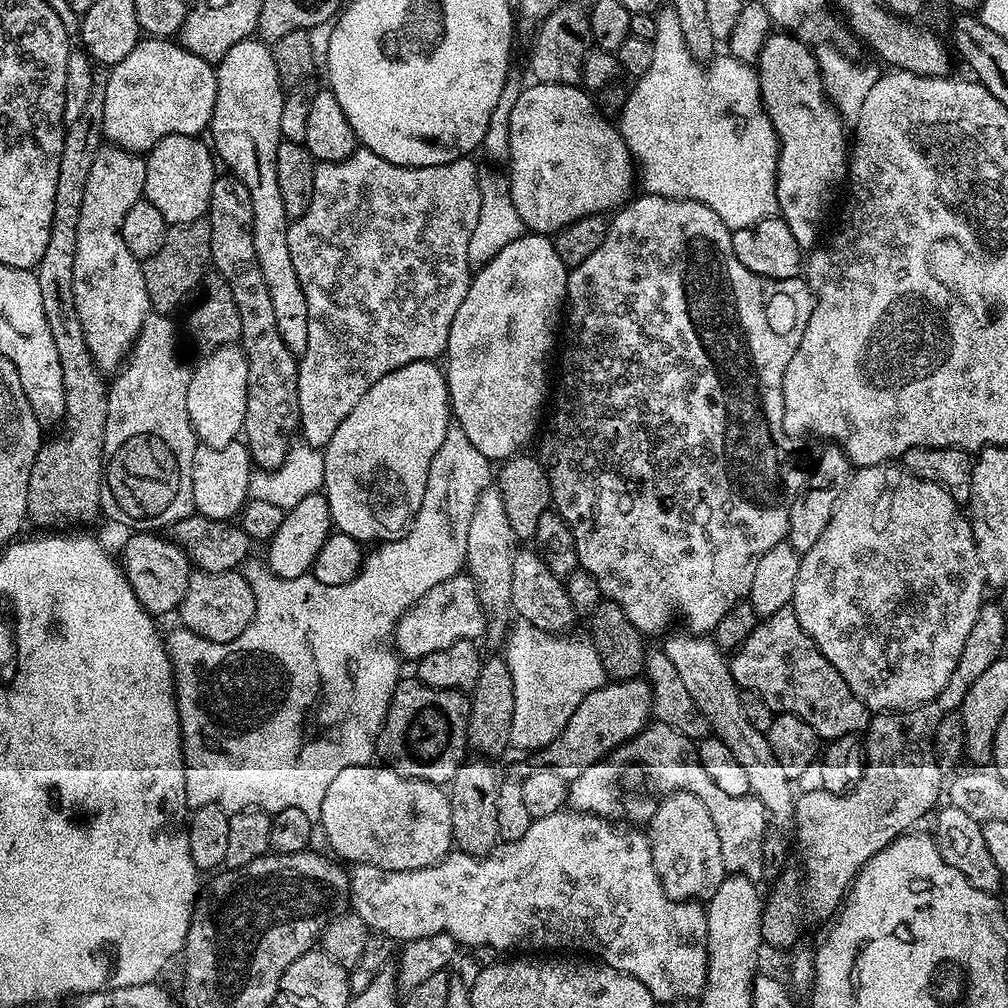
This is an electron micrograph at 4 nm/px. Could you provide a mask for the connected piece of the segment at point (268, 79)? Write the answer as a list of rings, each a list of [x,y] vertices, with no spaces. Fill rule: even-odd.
[[[249,38],[230,46],[215,69],[218,98],[214,102],[210,144],[215,155],[228,163],[227,171],[241,179],[244,164],[248,164],[256,152],[264,152],[268,160],[276,160],[282,139],[280,123],[286,89],[280,84],[271,47],[259,38]]]

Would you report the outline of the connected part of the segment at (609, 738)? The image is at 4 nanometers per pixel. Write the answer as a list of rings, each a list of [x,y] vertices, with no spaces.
[[[647,679],[612,680],[598,690],[586,694],[578,702],[578,710],[570,714],[570,722],[551,740],[545,748],[539,749],[539,763],[546,768],[555,768],[557,772],[575,774],[594,766],[609,756],[619,744],[625,744],[634,738],[650,723],[652,707],[652,687]]]

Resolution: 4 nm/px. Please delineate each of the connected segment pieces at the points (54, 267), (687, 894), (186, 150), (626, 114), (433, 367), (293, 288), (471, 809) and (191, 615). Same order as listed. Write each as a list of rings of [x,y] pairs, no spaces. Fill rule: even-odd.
[[[104,66],[94,67],[94,90],[90,90],[90,98],[86,107],[82,109],[82,115],[78,122],[67,125],[64,134],[64,145],[62,146],[62,162],[58,162],[58,187],[54,189],[54,218],[50,222],[50,242],[46,242],[46,254],[42,254],[40,263],[34,271],[38,278],[38,287],[42,290],[42,310],[46,310],[46,323],[50,325],[50,334],[54,334],[54,346],[58,346],[58,362],[62,362],[62,384],[66,394],[66,410],[59,425],[57,436],[52,436],[43,441],[34,458],[34,466],[30,466],[30,486],[28,487],[28,515],[27,519],[36,524],[88,524],[97,515],[101,515],[100,495],[104,485],[104,439],[106,438],[106,406],[108,405],[108,384],[105,373],[94,362],[90,354],[90,346],[86,346],[86,334],[82,334],[82,322],[78,322],[78,310],[74,306],[74,250],[78,250],[78,222],[82,215],[82,198],[86,195],[86,182],[90,178],[90,170],[94,167],[94,158],[98,158],[98,150],[105,143],[104,119],[102,110],[106,110],[106,82],[108,81],[109,69]]]
[[[670,792],[656,805],[656,813],[646,825],[646,835],[652,847],[654,870],[666,890],[666,894],[675,900],[694,900],[707,902],[722,886],[726,869],[722,862],[722,846],[718,842],[718,830],[714,830],[714,818],[706,810],[706,802],[689,792]]]
[[[167,136],[147,153],[143,199],[149,200],[158,209],[158,214],[162,214],[169,226],[194,222],[208,211],[210,190],[218,169],[213,149],[202,141],[195,136]]]
[[[677,35],[674,42],[676,43],[676,52],[671,52],[668,48],[656,47],[650,70],[646,70],[646,74],[638,77],[633,83],[636,85],[631,85],[626,98],[626,106],[618,109],[618,116],[620,116],[618,131],[621,138],[626,142],[628,152],[638,169],[639,183],[641,180],[642,183],[648,184],[646,192],[649,196],[702,202],[702,206],[710,206],[710,210],[714,210],[714,214],[718,214],[718,218],[722,218],[724,225],[733,230],[754,226],[759,220],[773,219],[780,211],[778,198],[776,197],[776,171],[778,170],[778,158],[780,157],[780,140],[776,136],[768,112],[764,109],[764,99],[760,93],[759,71],[751,64],[744,64],[741,60],[736,60],[730,54],[717,55],[707,61],[705,66],[690,54],[690,50],[686,46],[686,38]]]
[[[419,360],[410,362],[398,370],[390,370],[390,374],[386,374],[386,378],[378,378],[378,382],[374,382],[374,386],[370,386],[370,390],[366,390],[366,394],[362,394],[358,406],[354,406],[354,410],[350,410],[350,414],[346,414],[346,418],[342,418],[342,426],[338,426],[338,430],[334,430],[334,438],[330,438],[330,442],[322,450],[324,453],[322,494],[330,506],[330,518],[335,531],[372,546],[385,540],[399,540],[412,524],[413,518],[422,506],[422,494],[426,494],[426,474],[430,474],[430,462],[434,462],[434,454],[438,454],[438,446],[442,446],[442,438],[446,438],[446,430],[450,427],[450,421],[453,419],[452,406],[448,399],[448,378],[445,369],[441,365],[439,368],[438,365],[439,363],[431,360]]]
[[[250,198],[250,206],[254,206],[254,254],[258,258],[258,266],[262,270],[262,278],[266,278],[266,290],[270,290],[270,303],[274,306],[274,319],[278,321],[278,334],[282,334],[282,342],[299,358],[306,350],[306,330],[308,315],[306,314],[306,294],[302,294],[302,286],[298,282],[298,274],[294,274],[294,261],[290,259],[290,242],[288,241],[289,219],[283,202],[272,202],[278,198]]]
[[[484,758],[465,759],[447,789],[452,843],[459,851],[477,858],[493,852],[500,840],[498,834],[498,779],[496,780],[496,768],[492,764],[495,763]]]
[[[196,570],[186,586],[186,598],[182,598],[178,617],[180,616],[179,623],[189,632],[221,644],[238,638],[238,634],[250,626],[255,609],[254,590],[250,590],[250,582],[244,577],[243,571],[210,574]]]

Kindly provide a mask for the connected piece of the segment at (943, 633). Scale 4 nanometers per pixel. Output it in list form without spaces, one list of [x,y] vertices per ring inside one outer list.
[[[889,462],[887,464],[875,464],[869,468],[856,468],[853,471],[851,482],[848,483],[848,488],[836,502],[836,509],[830,518],[830,526],[826,526],[826,531],[823,532],[822,538],[818,538],[818,543],[810,546],[810,550],[801,555],[800,565],[798,566],[798,582],[794,582],[794,598],[790,607],[794,610],[794,614],[798,618],[802,630],[806,630],[806,634],[810,634],[810,638],[818,646],[818,650],[822,650],[822,654],[830,662],[830,666],[834,666],[834,670],[838,670],[838,674],[842,674],[842,678],[846,678],[846,686],[850,686],[850,690],[854,690],[857,698],[873,713],[902,712],[910,708],[916,708],[919,704],[929,704],[935,696],[942,694],[946,682],[950,682],[950,674],[954,674],[954,666],[958,666],[958,658],[962,658],[962,646],[966,646],[966,637],[970,634],[970,630],[974,630],[974,618],[978,618],[980,608],[986,602],[986,596],[984,596],[986,581],[984,579],[984,567],[978,558],[976,539],[972,533],[972,521],[965,513],[963,516],[960,512],[963,512],[961,505],[957,504],[956,499],[941,484],[935,484],[929,480],[918,478],[899,463]]]

